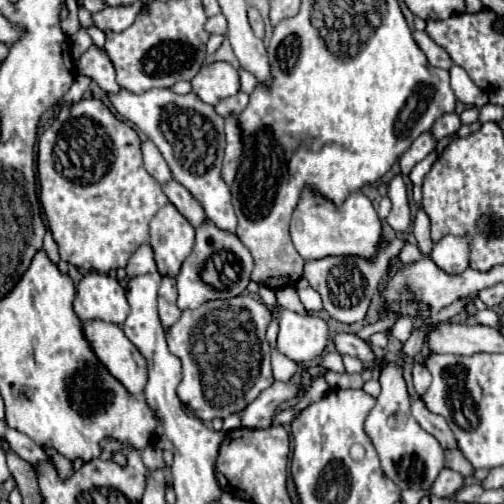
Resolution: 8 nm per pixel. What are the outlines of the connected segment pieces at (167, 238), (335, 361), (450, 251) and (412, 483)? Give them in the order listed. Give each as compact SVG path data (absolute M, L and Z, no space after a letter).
M167 203L159 209L159 213L151 221L151 247L155 253L155 263L161 275L177 275L181 269L181 263L191 253L195 241L195 229L193 225L177 211L173 203Z
M337 351L325 355L321 363L327 367L327 369L331 369L331 371L337 371L337 373L345 372L342 356Z
M445 235L441 237L431 251L431 259L445 271L445 273L461 273L467 269L467 239L465 237L455 237L455 235Z
M391 365L391 369L383 369L379 383L381 383L381 395L377 397L377 405L365 419L365 433L369 435L381 457L381 469L401 489L427 491L435 481L435 477L439 475L439 471L445 467L443 449L439 441L431 437L431 433L427 433L411 415L409 393L405 379L399 373L399 367Z

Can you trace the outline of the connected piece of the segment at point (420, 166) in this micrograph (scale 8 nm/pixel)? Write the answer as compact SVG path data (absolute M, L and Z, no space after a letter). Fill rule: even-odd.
M431 151L423 161L419 161L419 163L413 167L413 171L409 173L409 179L411 179L413 183L421 185L421 181L423 181L423 177L425 177L425 173L431 169L431 165L435 163L435 159L437 159L437 151Z

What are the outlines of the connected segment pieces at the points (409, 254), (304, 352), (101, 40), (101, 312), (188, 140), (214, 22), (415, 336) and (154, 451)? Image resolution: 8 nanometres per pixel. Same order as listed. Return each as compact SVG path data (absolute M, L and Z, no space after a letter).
M405 241L403 249L401 249L401 253L399 253L399 259L401 259L403 263L415 263L419 257L421 257L419 247L413 245L413 243L409 243L409 241Z
M260 285L258 294L264 304L272 304L281 313L277 347L285 357L295 363L307 363L323 353L329 343L329 325L321 317L297 315L283 309L276 302L275 290L265 285Z
M89 25L89 27L85 27L85 31L87 31L87 33L89 33L89 37L93 39L93 45L95 45L97 49L105 51L105 33L103 33L101 29L97 29L95 25Z
M97 271L87 273L77 283L77 297L73 307L83 323L91 319L101 319L121 325L129 313L125 289L119 285L119 281L107 273Z
M121 89L117 95L109 95L109 99L123 119L135 123L157 145L173 179L187 187L187 191L201 203L207 219L221 229L235 231L237 217L231 205L231 189L221 177L225 149L223 117L217 115L211 105L199 101L195 93L177 95L171 89L151 89L143 95Z
M221 13L213 15L213 17L207 19L205 29L207 29L209 35L223 35L227 31L227 21L225 21L225 17Z
M413 329L411 337L409 337L409 339L405 341L405 345L403 345L403 351L405 351L407 355L417 355L417 353L421 351L421 347L423 347L423 341L425 341L423 329Z
M147 445L143 449L143 463L147 469L157 469L157 467L163 467L163 451L159 447L153 447L153 445Z

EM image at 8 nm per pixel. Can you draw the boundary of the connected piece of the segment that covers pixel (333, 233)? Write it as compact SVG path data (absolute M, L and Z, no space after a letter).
M309 187L303 189L299 205L295 207L291 219L291 239L305 261L321 259L327 255L361 255L369 259L377 251L379 237L381 221L371 201L361 191L349 193L349 197L341 205L337 205L323 195L317 195Z

